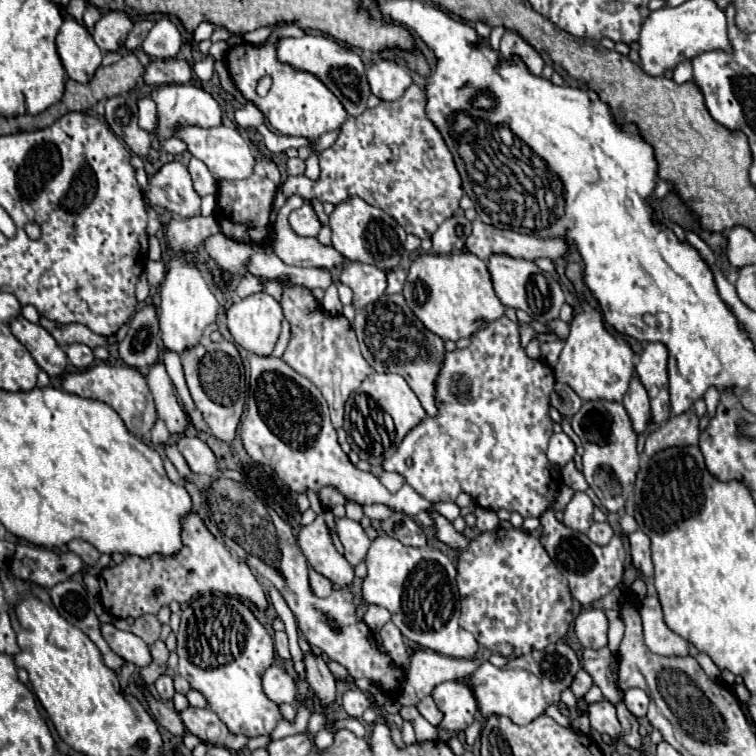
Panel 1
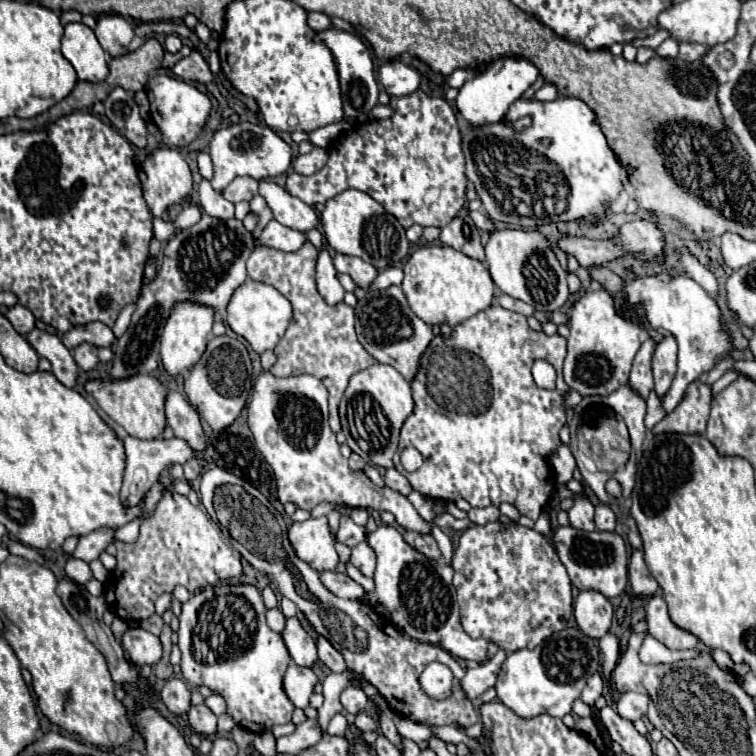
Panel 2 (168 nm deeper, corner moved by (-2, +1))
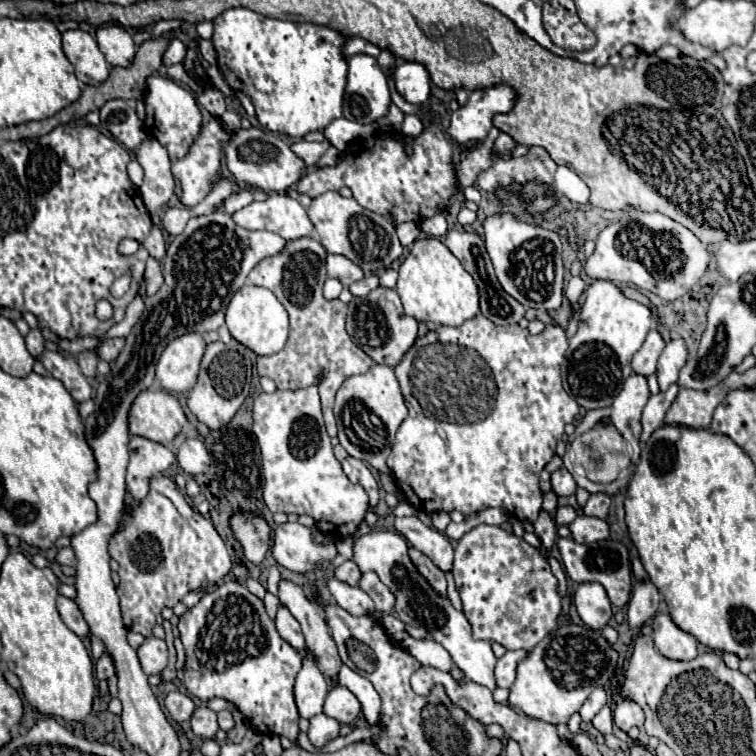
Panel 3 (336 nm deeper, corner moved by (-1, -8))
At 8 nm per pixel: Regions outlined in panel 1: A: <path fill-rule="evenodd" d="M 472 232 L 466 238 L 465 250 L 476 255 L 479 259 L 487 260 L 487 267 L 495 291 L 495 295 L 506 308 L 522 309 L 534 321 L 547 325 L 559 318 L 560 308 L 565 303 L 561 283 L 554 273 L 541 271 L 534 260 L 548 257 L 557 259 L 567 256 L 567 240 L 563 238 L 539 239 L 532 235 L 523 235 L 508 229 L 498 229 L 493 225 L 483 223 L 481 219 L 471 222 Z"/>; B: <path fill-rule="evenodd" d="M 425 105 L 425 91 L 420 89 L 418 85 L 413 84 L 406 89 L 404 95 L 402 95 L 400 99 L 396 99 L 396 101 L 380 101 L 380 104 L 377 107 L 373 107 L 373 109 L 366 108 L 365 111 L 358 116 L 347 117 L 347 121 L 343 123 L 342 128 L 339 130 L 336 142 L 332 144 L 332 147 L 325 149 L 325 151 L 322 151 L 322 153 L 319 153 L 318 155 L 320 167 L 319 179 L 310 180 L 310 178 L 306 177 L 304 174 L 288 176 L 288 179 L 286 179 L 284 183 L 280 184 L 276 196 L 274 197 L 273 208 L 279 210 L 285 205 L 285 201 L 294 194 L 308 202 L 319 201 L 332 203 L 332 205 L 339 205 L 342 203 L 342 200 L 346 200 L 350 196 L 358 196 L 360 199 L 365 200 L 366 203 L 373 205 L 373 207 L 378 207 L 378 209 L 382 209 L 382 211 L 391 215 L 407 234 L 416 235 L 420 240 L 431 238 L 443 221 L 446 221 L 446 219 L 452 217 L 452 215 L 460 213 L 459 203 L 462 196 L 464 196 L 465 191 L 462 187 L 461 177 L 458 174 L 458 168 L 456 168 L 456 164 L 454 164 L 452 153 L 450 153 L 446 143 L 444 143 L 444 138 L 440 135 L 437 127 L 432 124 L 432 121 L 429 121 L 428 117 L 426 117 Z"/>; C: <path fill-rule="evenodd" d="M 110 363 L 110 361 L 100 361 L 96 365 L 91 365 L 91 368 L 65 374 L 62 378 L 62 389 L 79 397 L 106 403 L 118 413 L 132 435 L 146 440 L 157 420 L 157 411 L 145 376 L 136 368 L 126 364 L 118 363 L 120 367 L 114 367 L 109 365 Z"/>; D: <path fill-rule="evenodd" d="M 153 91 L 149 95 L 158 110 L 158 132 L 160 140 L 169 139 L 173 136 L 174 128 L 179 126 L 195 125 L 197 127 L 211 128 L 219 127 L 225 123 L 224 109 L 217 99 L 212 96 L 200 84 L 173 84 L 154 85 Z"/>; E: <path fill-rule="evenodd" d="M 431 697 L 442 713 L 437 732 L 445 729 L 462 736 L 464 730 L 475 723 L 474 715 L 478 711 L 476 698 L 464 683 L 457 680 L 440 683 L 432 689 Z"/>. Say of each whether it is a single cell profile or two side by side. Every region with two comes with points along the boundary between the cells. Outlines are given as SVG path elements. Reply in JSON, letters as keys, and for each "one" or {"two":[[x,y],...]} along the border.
{"A":{"two":[[486,259],[492,254],[501,253],[515,258],[528,259],[533,262]]},"B":"one","C":"one","D":"one","E":"one"}

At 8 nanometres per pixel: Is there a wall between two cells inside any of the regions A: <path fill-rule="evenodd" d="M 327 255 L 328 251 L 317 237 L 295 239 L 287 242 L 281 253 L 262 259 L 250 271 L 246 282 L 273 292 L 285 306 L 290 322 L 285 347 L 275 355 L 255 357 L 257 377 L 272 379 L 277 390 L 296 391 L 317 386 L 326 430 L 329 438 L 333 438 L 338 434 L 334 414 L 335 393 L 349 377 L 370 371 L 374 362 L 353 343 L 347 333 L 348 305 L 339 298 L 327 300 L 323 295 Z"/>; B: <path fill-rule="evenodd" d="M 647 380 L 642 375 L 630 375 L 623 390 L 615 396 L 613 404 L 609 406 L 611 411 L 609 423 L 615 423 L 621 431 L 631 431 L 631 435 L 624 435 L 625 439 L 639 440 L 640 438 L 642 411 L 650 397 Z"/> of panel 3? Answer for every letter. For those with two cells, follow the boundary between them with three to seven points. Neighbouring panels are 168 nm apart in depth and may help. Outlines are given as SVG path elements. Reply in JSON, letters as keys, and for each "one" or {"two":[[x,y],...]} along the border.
{"A":"one","B":"one"}

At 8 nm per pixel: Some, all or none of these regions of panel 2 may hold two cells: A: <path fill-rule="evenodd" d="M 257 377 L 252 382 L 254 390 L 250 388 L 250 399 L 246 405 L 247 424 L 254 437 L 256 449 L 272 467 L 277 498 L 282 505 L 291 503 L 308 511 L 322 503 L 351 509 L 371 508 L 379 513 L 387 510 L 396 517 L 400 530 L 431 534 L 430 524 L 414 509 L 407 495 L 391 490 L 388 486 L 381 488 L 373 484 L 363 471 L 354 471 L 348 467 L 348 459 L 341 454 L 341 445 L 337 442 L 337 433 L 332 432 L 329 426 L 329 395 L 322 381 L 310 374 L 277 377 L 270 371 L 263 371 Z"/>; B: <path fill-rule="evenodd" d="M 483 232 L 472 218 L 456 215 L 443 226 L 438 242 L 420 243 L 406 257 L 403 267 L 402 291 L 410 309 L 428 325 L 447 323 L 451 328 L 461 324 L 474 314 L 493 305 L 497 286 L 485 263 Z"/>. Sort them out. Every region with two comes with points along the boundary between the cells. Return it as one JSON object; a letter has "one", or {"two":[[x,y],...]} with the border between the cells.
{"A":"one","B":{"two":[[438,242],[450,245],[469,257],[484,263]]}}

